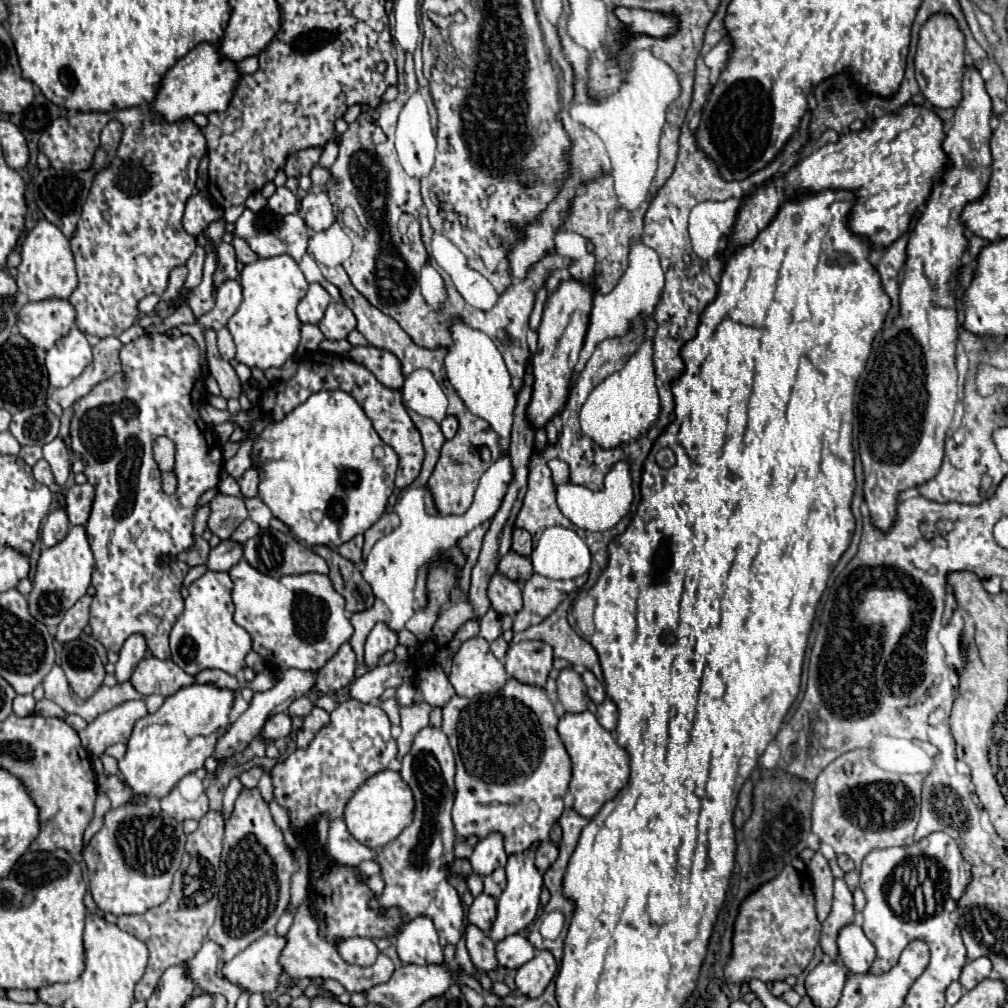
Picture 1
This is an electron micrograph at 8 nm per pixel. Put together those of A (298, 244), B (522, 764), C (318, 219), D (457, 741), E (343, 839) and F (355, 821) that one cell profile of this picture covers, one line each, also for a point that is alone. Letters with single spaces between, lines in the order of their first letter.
A
B D
C
E
F

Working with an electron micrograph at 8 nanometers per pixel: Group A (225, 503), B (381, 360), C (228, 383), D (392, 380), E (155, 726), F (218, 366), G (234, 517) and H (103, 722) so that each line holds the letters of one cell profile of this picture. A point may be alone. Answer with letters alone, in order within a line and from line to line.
A G
B D
C F
E
H

